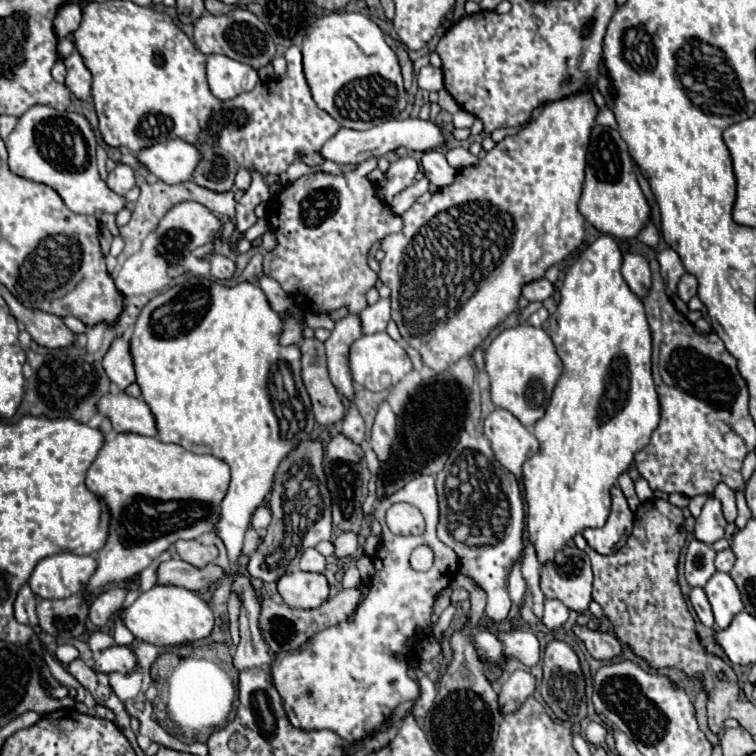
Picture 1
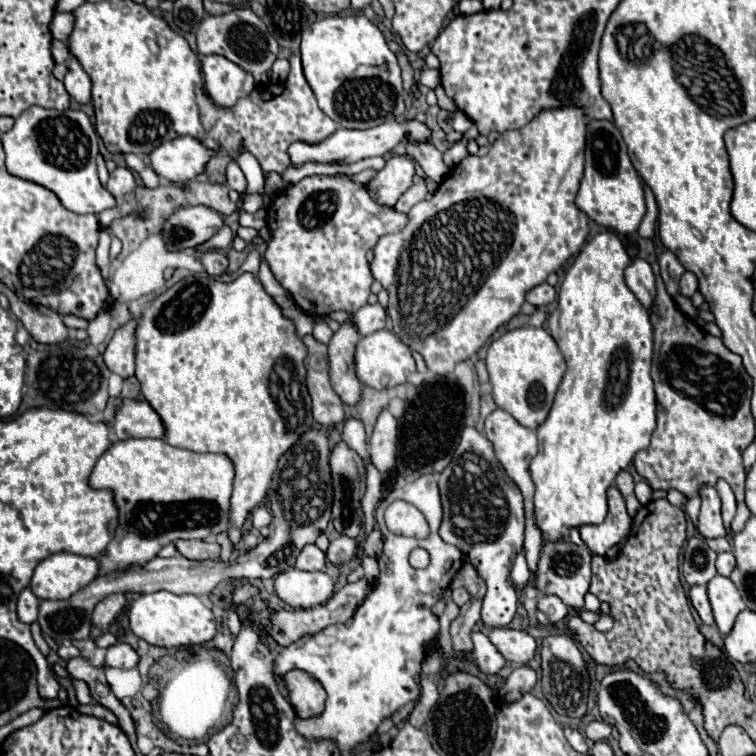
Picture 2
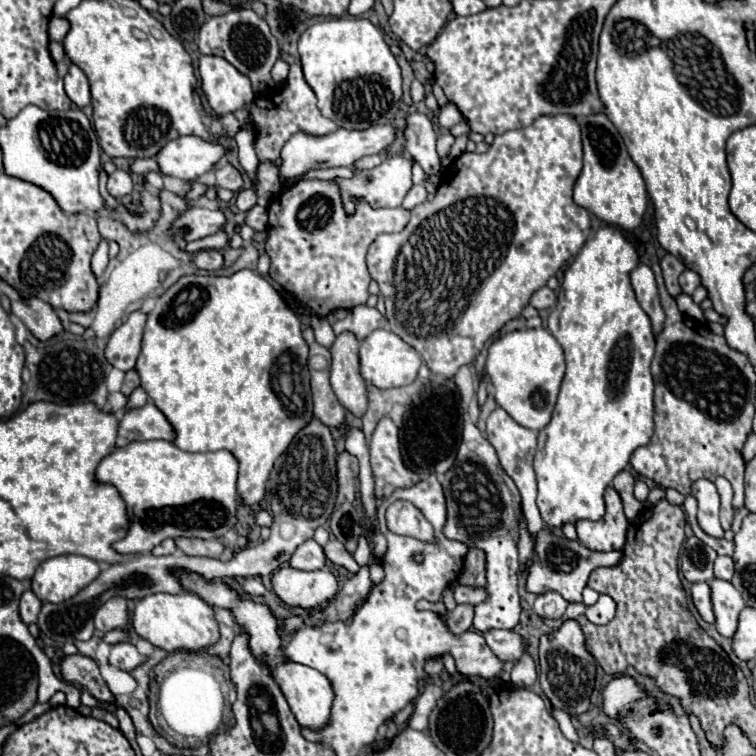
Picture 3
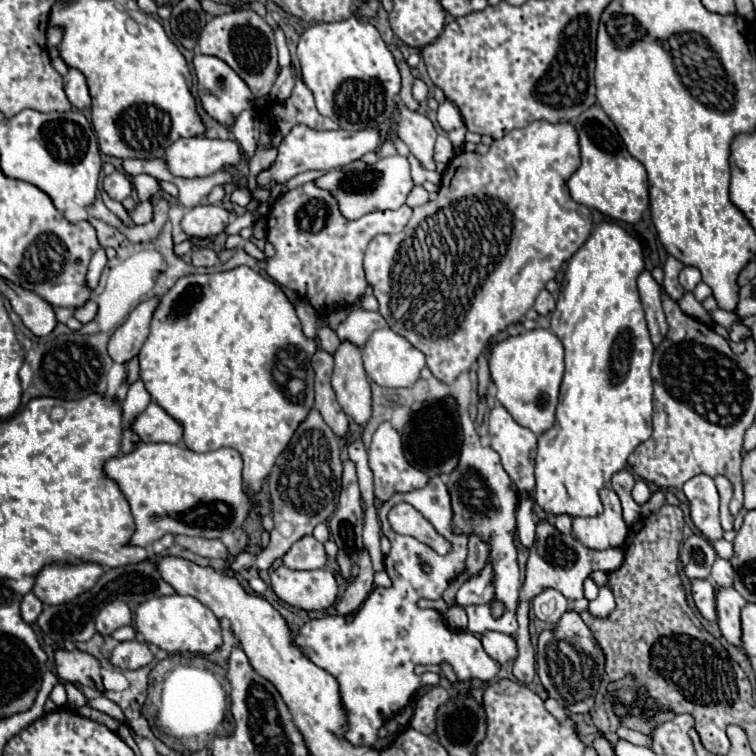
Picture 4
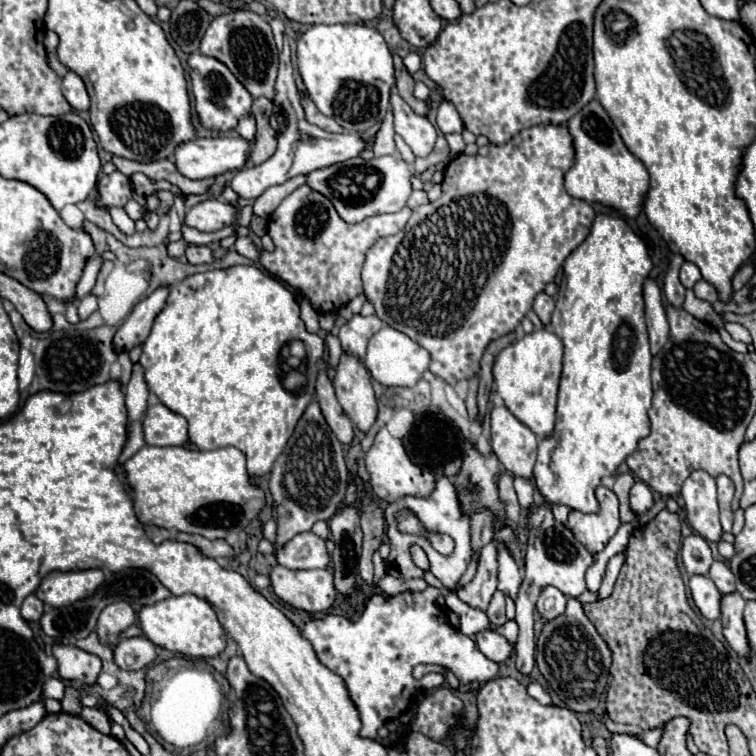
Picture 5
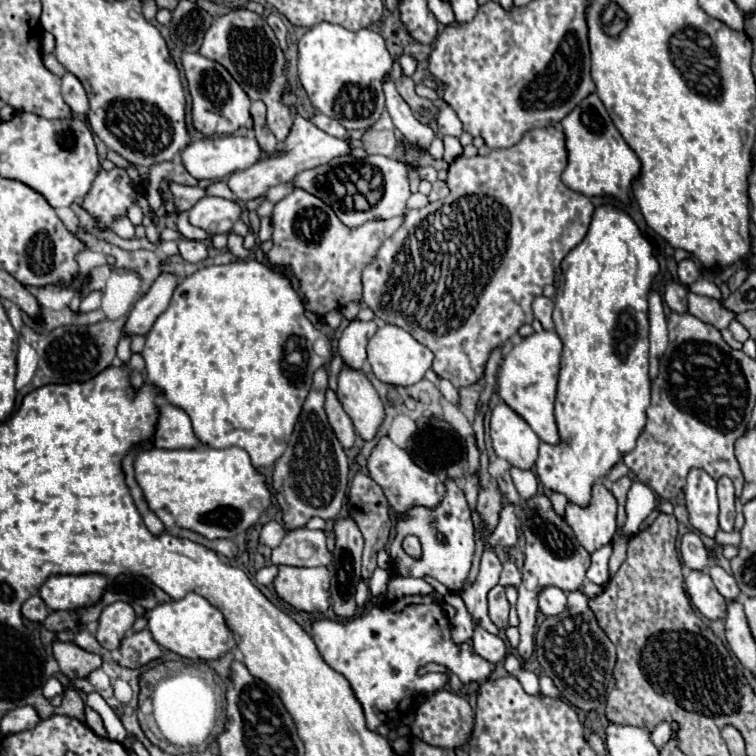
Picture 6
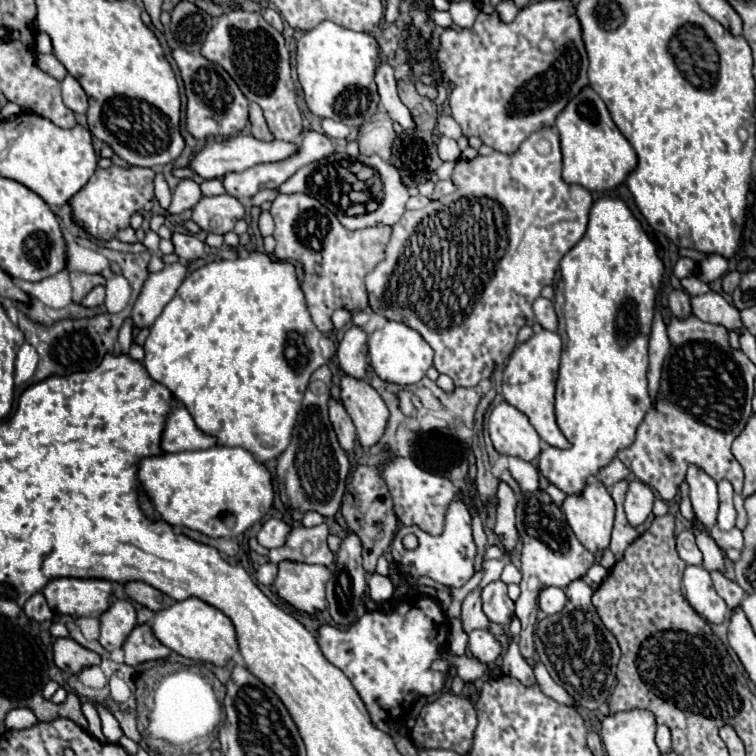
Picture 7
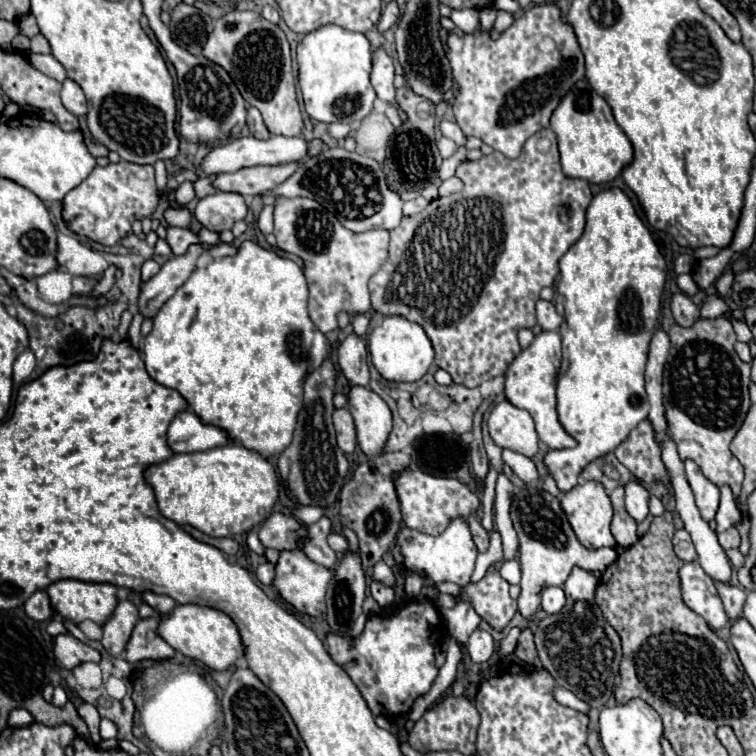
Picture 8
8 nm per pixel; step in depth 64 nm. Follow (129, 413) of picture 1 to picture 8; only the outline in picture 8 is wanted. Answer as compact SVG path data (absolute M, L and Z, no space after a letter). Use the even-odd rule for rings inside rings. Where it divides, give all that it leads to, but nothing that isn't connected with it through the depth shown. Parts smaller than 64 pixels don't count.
M182 410L174 416L168 428L168 446L172 452L200 452L230 444L224 430L202 424L192 410Z

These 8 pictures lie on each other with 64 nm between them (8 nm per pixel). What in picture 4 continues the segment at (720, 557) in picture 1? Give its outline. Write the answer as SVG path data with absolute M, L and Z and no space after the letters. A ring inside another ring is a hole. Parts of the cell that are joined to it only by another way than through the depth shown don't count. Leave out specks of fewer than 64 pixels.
M718 558L714 562L712 574L710 574L710 578L714 580L714 584L718 584L718 586L732 586L732 576L734 576L734 570L732 570L730 560Z

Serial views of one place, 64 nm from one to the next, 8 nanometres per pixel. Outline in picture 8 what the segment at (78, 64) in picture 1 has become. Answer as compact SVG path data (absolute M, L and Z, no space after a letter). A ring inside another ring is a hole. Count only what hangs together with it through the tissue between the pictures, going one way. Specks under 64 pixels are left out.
M66 78L62 84L62 104L76 116L86 114L86 96L82 88L70 78Z

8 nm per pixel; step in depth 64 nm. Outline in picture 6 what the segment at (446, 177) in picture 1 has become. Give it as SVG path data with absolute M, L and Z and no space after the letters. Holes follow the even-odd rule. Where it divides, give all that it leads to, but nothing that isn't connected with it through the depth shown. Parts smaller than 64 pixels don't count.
M390 76L384 80L384 94L386 94L386 110L392 116L394 126L404 134L404 138L418 150L428 152L432 140L434 140L434 130L428 124L422 124L410 110L410 106L402 100L402 96L396 92Z

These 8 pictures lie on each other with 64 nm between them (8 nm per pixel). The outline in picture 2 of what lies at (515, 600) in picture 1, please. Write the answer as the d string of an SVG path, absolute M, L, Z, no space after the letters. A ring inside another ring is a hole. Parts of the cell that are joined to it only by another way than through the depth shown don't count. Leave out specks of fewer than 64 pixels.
M524 550L516 556L516 562L514 562L514 568L512 568L512 586L516 592L524 590L530 582L532 574L528 572L528 566L526 566L526 558L524 558Z

